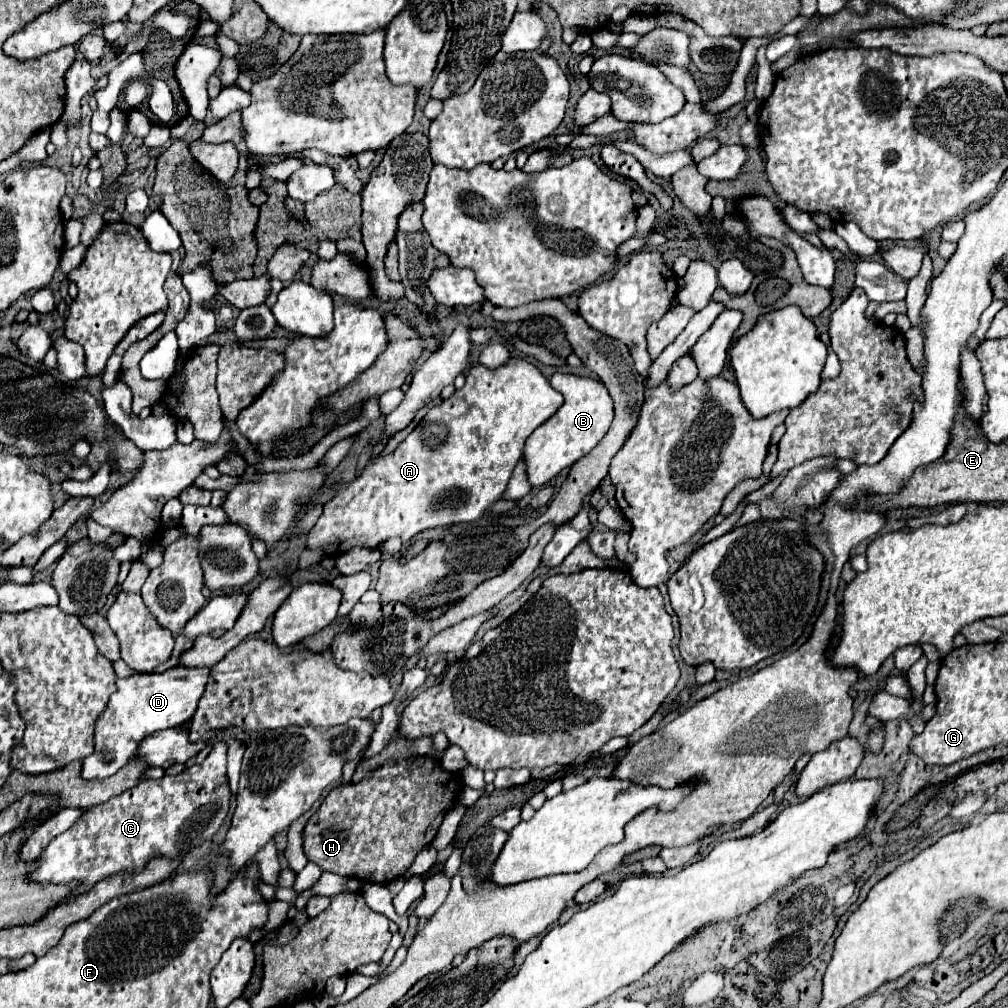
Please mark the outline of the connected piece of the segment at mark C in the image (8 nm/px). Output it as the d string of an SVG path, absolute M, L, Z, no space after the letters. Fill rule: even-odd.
M217 740L209 756L175 776L159 780L143 780L137 786L89 808L69 830L59 834L41 856L33 862L33 870L25 874L33 884L69 884L79 882L61 904L87 894L97 882L127 872L131 876L161 856L179 860L193 848L211 840L223 826L231 808L231 786L227 778L227 744Z

